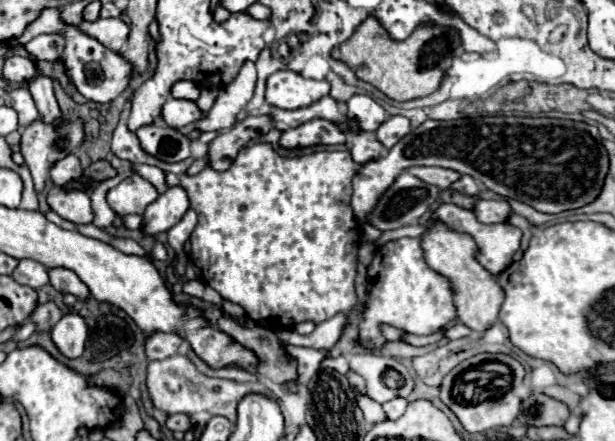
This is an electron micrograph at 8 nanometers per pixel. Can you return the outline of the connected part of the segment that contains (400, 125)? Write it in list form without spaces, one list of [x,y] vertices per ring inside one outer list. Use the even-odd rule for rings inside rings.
[[[390,117],[384,125],[380,125],[380,129],[376,131],[376,139],[386,147],[386,149],[392,149],[402,137],[406,137],[408,133],[412,131],[410,127],[410,121],[406,117]]]

